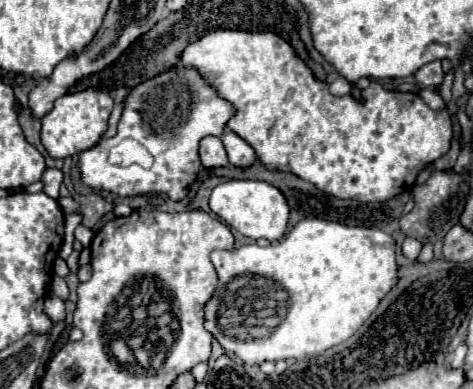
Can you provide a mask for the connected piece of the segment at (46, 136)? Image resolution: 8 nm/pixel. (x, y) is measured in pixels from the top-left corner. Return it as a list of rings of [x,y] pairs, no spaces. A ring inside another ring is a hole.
[[[87,87],[85,91],[67,93],[55,101],[55,107],[41,119],[41,141],[51,157],[65,159],[75,153],[81,153],[93,145],[99,143],[99,139],[105,133],[107,119],[113,109],[113,99],[107,91]]]

